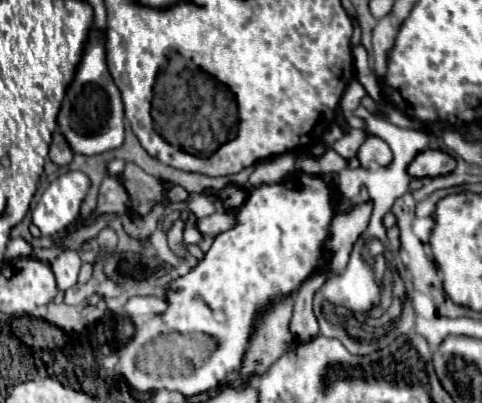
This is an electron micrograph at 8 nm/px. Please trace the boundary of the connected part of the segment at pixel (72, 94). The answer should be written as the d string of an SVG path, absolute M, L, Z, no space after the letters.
M91 31L85 45L85 57L77 67L77 77L67 89L59 113L59 129L75 153L97 155L117 149L123 143L123 103L105 63L105 35Z

